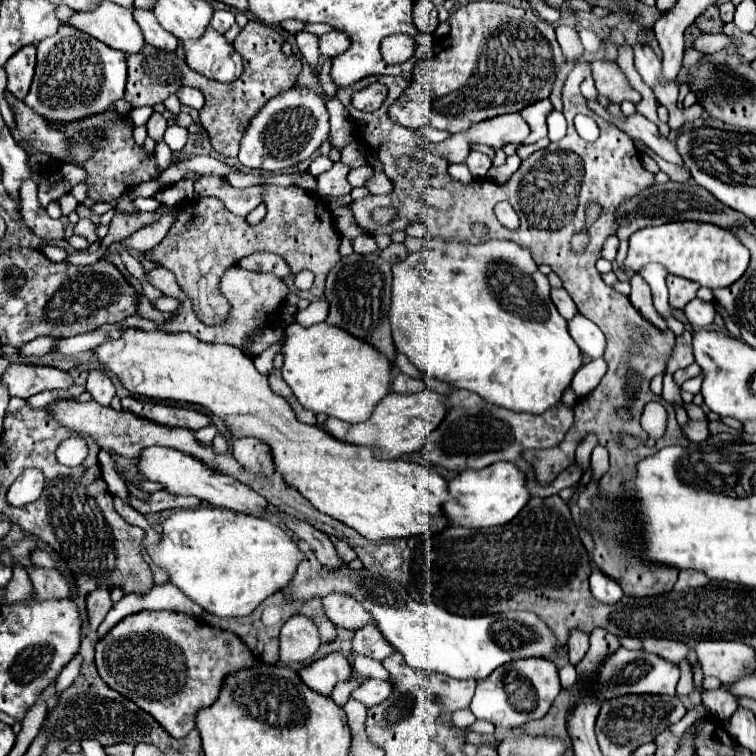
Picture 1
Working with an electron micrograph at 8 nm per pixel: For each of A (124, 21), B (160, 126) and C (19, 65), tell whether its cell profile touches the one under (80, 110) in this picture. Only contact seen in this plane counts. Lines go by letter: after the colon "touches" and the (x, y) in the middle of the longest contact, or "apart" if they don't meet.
A: touches (95, 38)
B: apart
C: touches (33, 74)

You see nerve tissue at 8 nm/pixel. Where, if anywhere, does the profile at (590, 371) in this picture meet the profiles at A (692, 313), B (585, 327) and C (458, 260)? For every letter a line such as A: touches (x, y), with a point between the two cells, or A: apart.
A: apart
B: touches (594, 359)
C: touches (575, 373)

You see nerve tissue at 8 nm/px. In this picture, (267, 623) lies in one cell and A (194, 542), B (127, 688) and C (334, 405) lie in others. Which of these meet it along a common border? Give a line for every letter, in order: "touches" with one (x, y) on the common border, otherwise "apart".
A: touches (240, 615)
B: touches (233, 633)
C: apart

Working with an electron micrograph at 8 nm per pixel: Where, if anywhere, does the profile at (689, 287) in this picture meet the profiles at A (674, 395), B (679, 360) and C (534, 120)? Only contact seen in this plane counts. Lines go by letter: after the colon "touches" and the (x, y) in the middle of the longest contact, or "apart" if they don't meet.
A: apart
B: apart
C: apart

